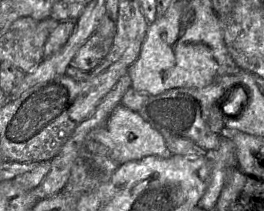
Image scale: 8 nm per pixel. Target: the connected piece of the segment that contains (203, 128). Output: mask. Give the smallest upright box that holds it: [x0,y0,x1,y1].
[138,84,224,151]

